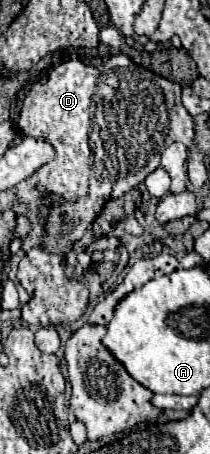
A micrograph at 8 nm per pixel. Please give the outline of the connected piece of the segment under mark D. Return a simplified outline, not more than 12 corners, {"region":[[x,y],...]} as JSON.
{"region":[[118,54],[35,82],[16,126],[44,244],[20,260],[22,320],[70,324],[88,288],[62,258],[108,200],[194,144],[178,84]]}

